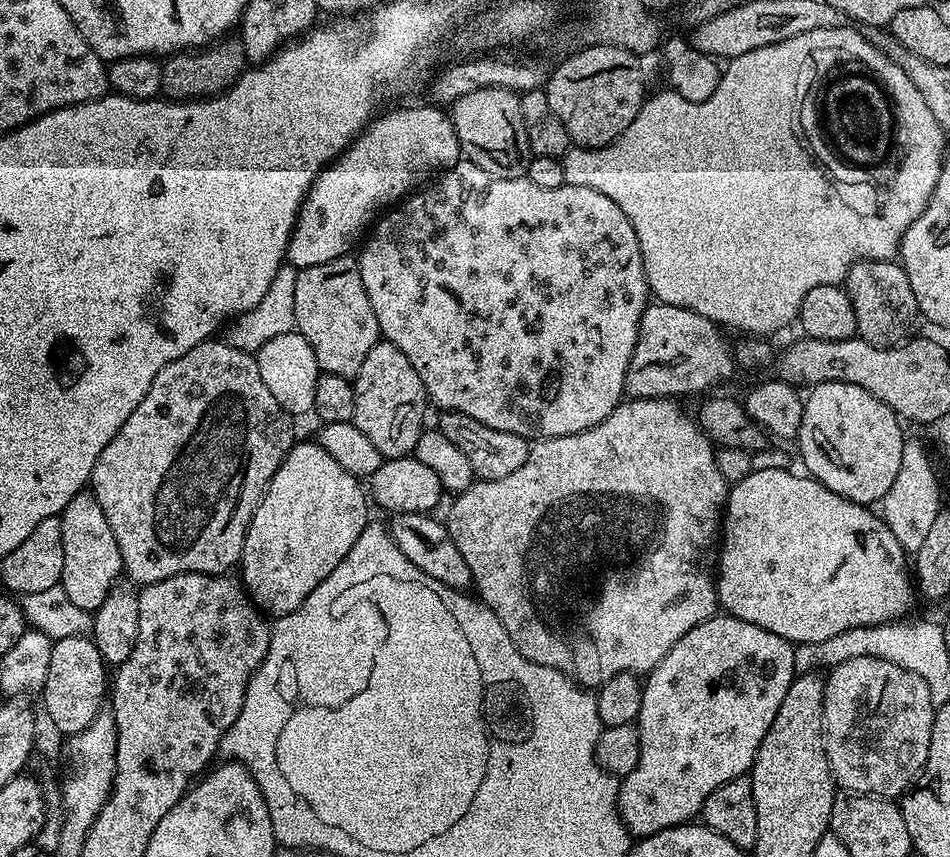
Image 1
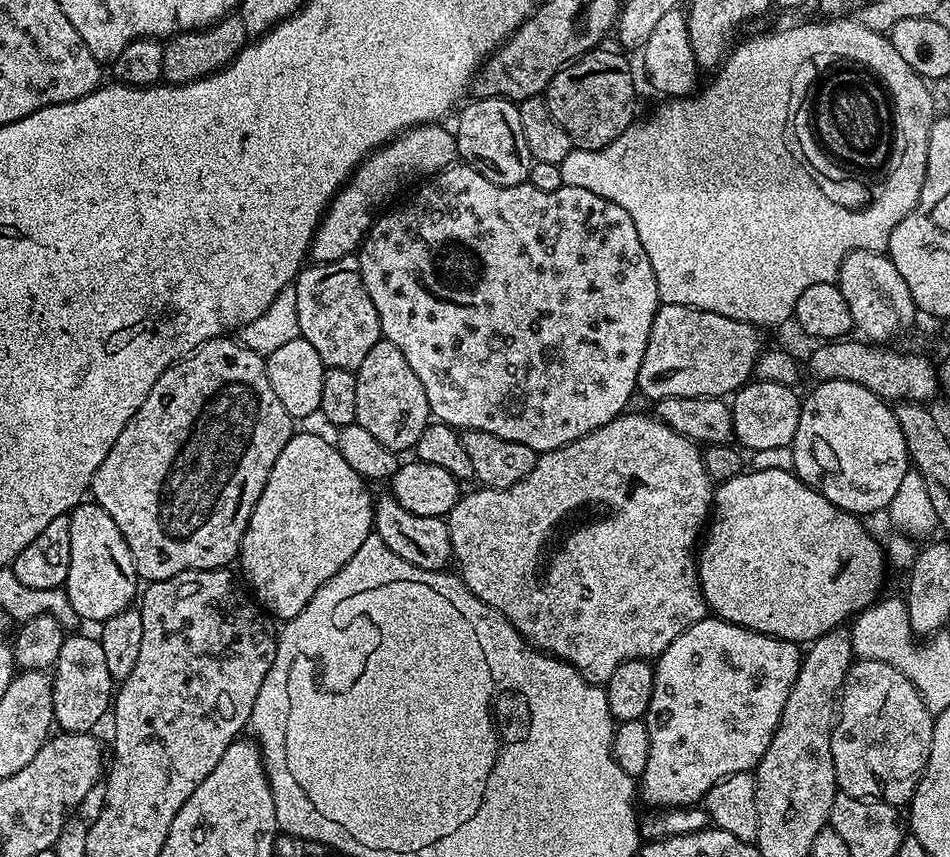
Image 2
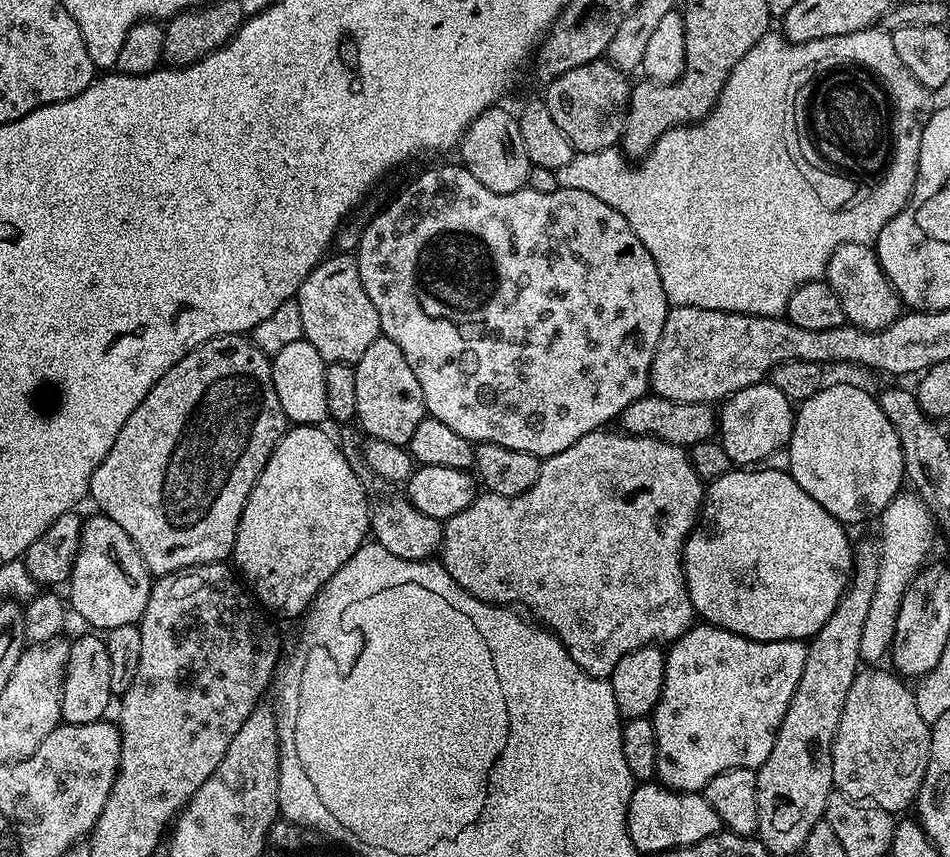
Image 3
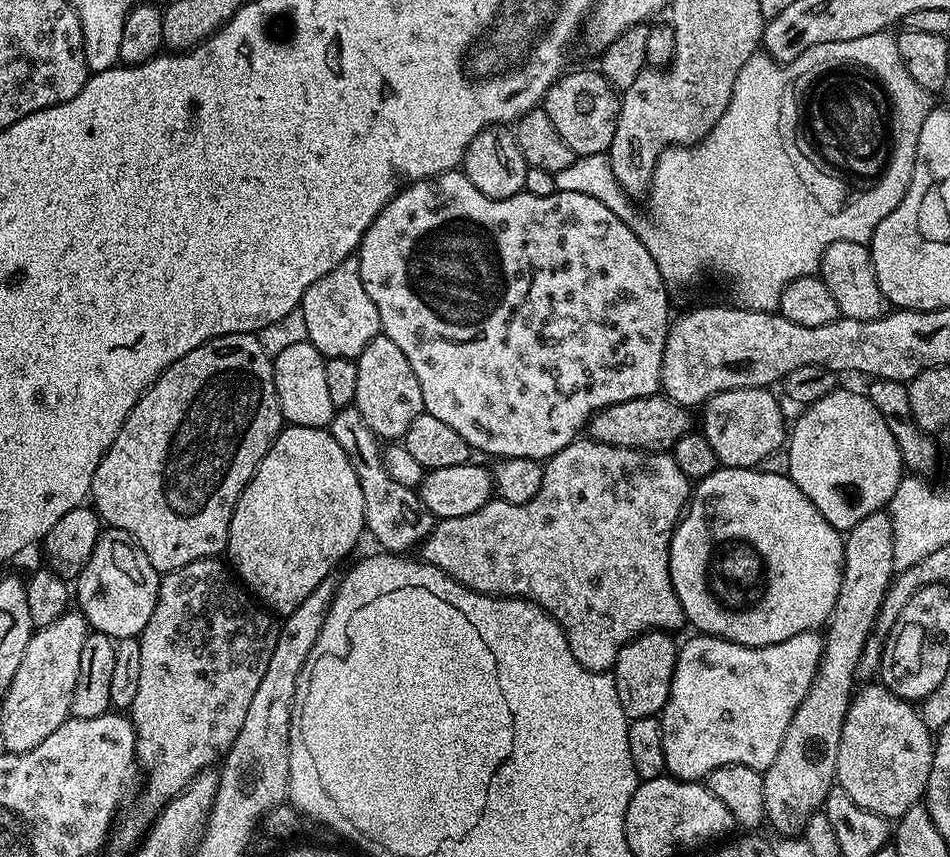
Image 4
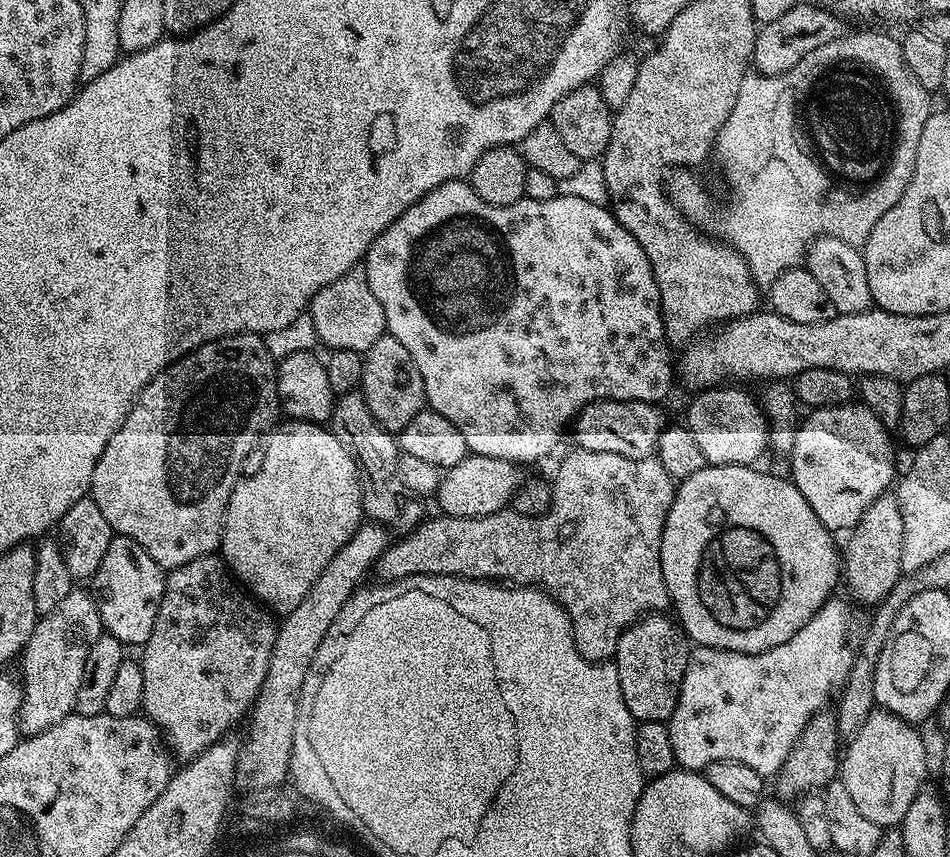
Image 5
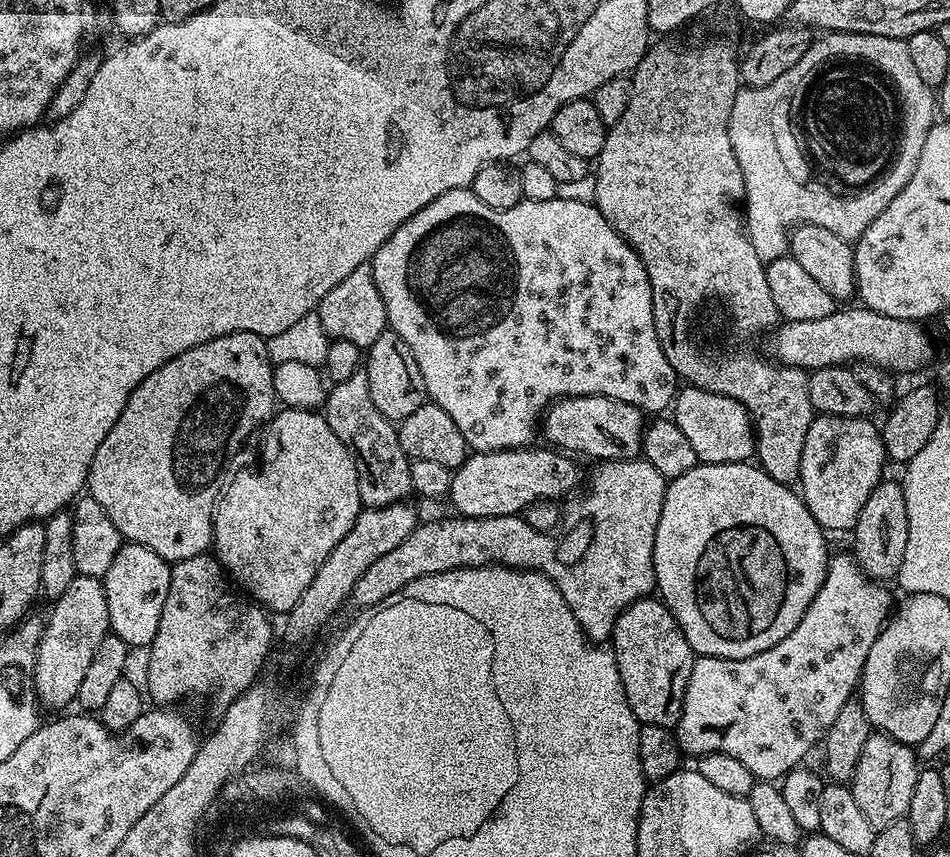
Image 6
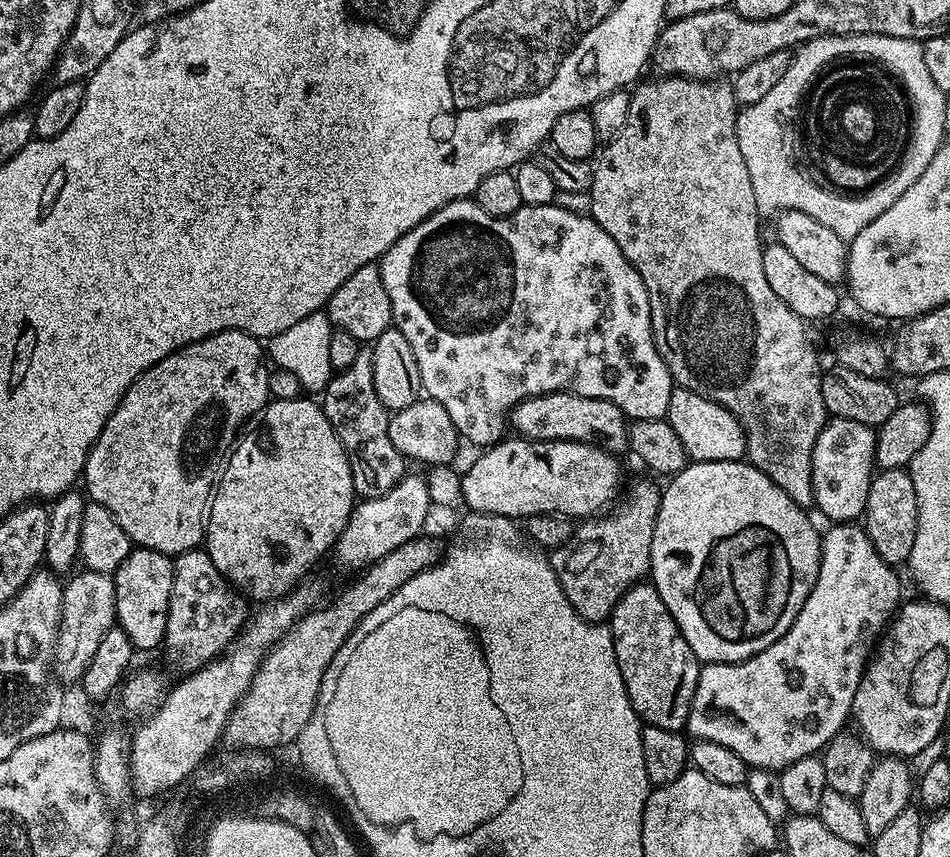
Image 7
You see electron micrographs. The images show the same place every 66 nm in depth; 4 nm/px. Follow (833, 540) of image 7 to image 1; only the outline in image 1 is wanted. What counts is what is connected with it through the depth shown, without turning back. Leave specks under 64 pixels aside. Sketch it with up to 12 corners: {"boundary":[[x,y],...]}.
{"boundary":[[717,614],[643,681],[633,837],[745,775],[792,641]]}

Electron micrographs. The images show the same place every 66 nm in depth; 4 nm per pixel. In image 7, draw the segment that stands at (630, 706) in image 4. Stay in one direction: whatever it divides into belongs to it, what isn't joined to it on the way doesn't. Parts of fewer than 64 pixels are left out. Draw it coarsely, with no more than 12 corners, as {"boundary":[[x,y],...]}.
{"boundary":[[656,587],[610,627],[641,721],[684,732],[702,661]]}

